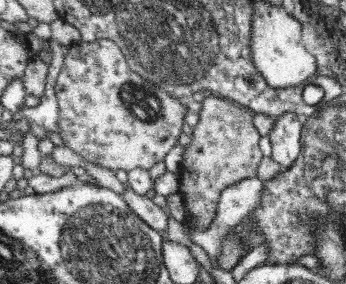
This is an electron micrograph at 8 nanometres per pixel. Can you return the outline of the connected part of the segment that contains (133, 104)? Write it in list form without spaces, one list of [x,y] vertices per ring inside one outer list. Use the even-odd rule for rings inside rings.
[[[108,38],[96,41],[78,41],[66,47],[64,61],[53,87],[58,100],[60,137],[63,145],[81,155],[86,161],[111,170],[130,171],[142,168],[149,170],[152,165],[164,162],[164,157],[182,135],[186,105],[160,85],[148,80],[128,66],[128,60],[120,46]]]

